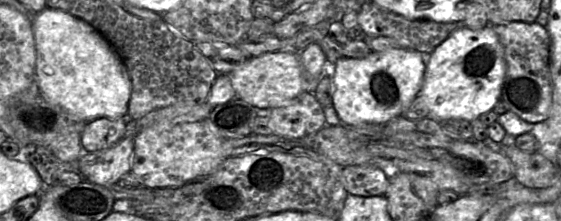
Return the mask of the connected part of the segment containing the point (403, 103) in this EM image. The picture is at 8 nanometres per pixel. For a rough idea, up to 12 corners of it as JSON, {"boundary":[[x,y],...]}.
{"boundary":[[422,53],[342,56],[332,106],[341,124],[386,123],[422,87]]}

